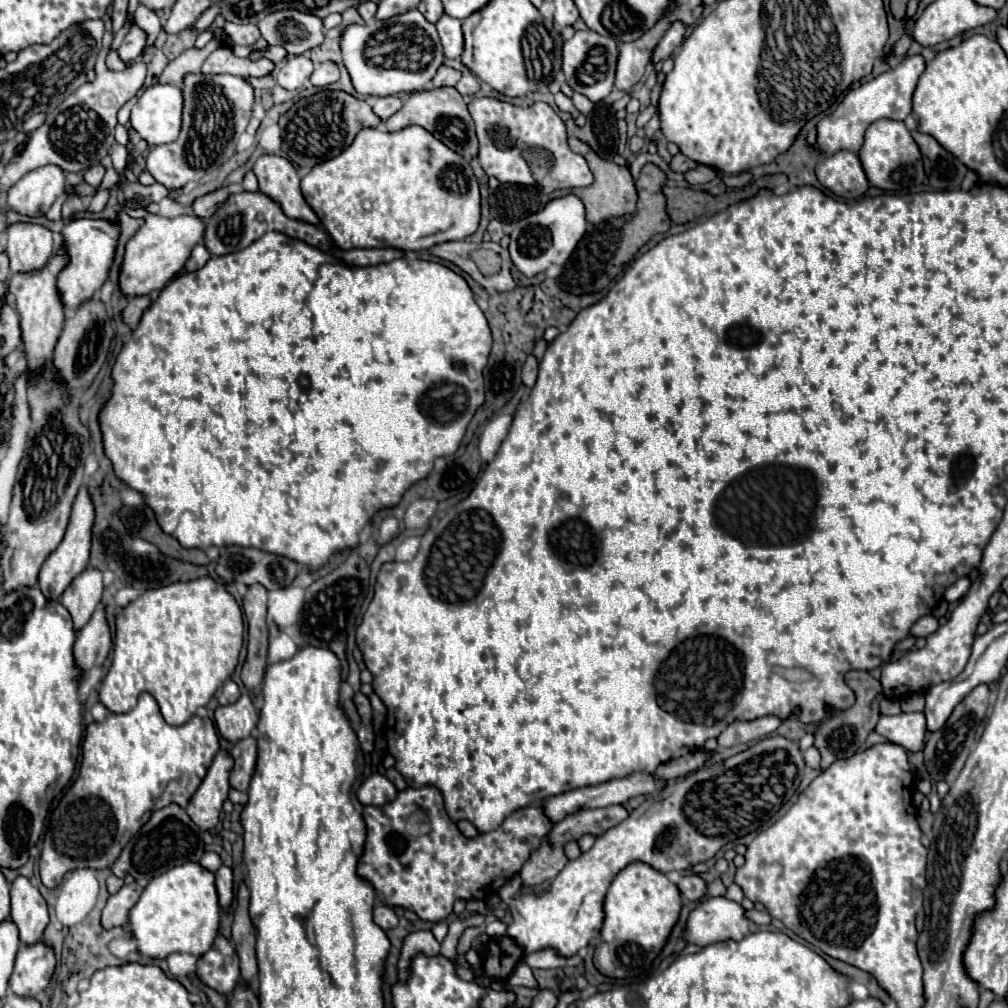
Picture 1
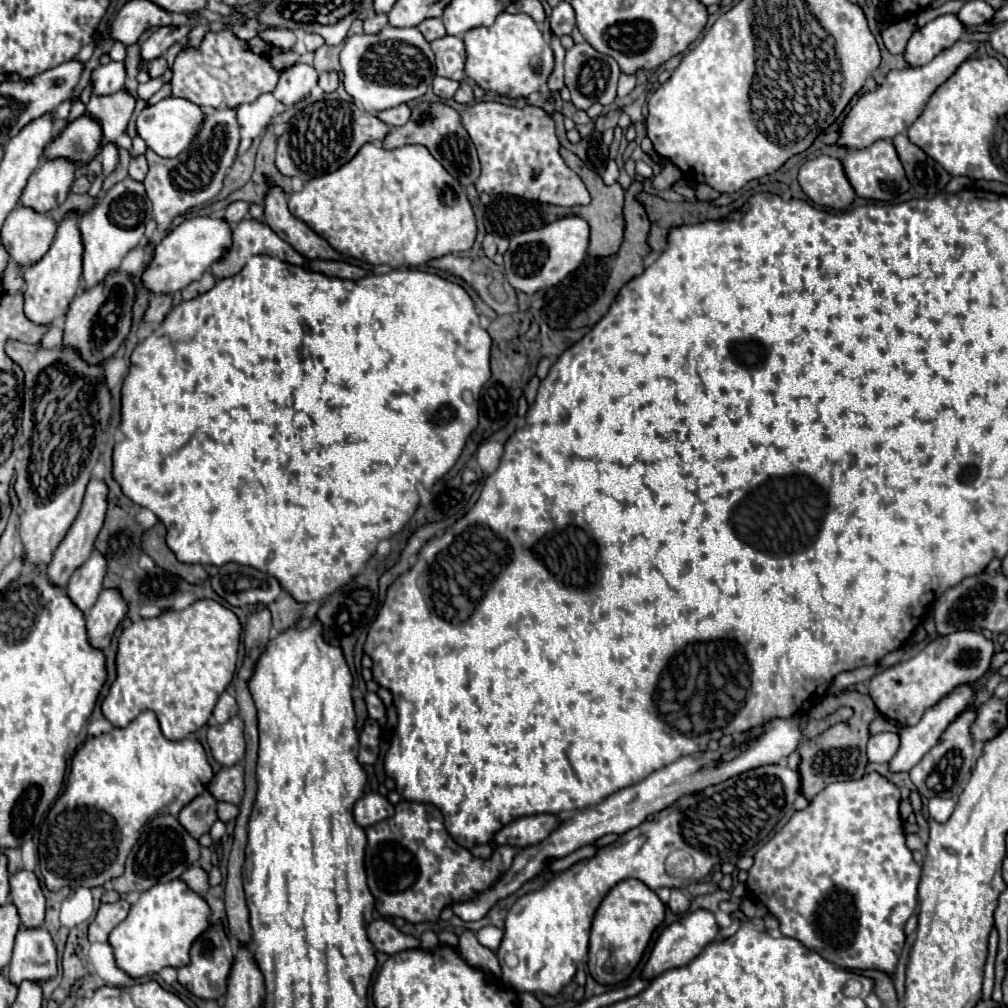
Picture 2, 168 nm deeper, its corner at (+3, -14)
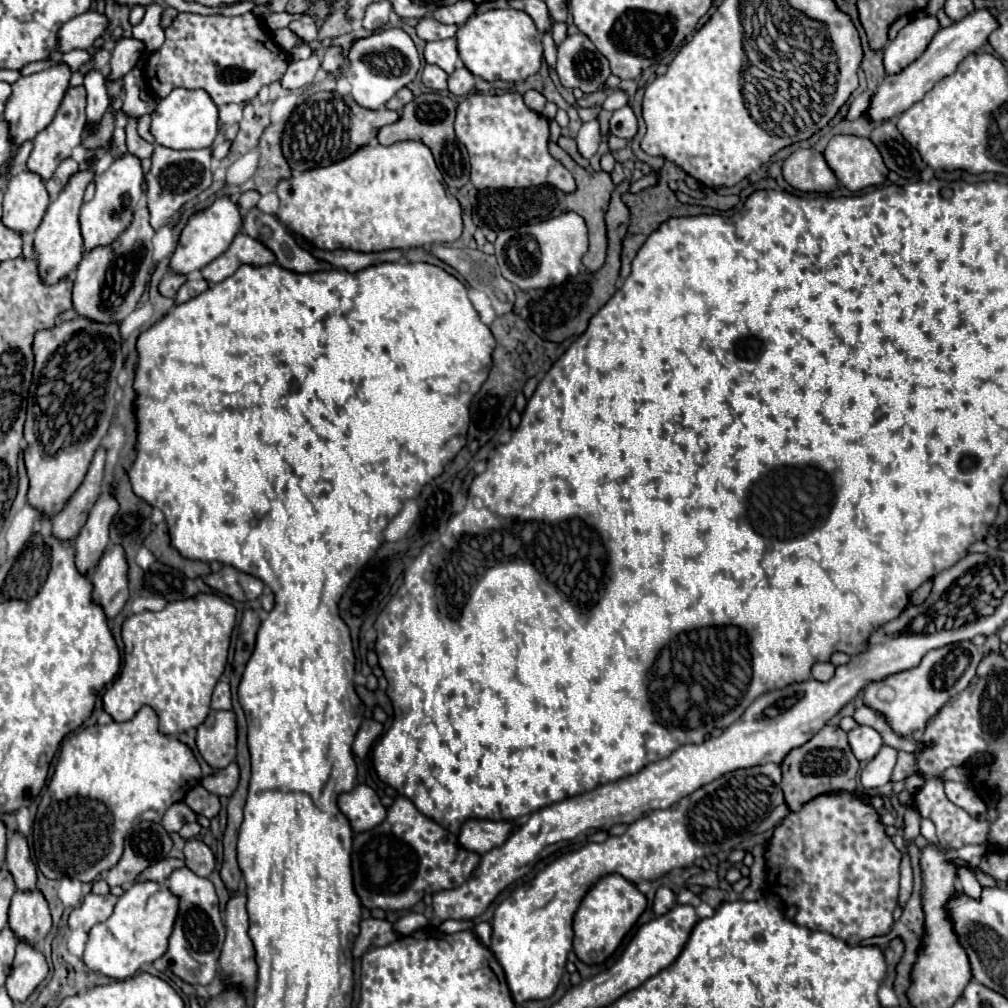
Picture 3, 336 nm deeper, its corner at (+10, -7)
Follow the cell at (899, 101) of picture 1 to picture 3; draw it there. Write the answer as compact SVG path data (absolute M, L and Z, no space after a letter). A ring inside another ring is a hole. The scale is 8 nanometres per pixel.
M982 8L982 10L976 10L972 12L970 16L954 22L952 26L948 28L940 28L936 32L936 36L932 38L932 42L928 44L926 52L916 60L912 62L908 68L904 68L900 74L892 74L892 76L886 76L884 82L878 86L878 92L874 94L872 98L872 104L870 104L870 110L866 112L870 116L870 120L890 120L894 116L898 116L900 112L908 110L916 100L922 100L924 94L928 90L932 90L932 86L950 76L952 72L956 72L956 66L960 64L960 60L972 52L976 52L986 40L988 36L998 28L998 20L994 16L994 10L988 10L988 8Z

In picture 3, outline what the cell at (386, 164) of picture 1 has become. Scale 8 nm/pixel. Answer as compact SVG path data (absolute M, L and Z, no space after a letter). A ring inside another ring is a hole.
M412 140L392 146L372 142L342 162L280 180L280 184L276 184L276 194L280 198L276 218L284 222L290 232L304 238L318 250L350 248L358 252L382 252L390 248L414 248L434 242L450 244L462 234L462 212L456 196L446 188L430 148Z

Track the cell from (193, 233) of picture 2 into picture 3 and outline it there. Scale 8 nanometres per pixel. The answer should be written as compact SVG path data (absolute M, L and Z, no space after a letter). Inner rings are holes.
M230 196L218 198L210 208L194 214L188 220L186 228L180 234L176 252L172 254L170 268L180 274L190 274L194 270L202 270L206 264L210 264L214 258L218 258L220 254L224 254L228 250L228 246L232 244L232 240L240 232L240 228L242 228L242 214L240 214L238 204Z

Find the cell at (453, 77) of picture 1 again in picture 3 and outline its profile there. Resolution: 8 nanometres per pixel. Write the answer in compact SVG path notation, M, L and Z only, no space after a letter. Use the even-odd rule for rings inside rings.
M426 64L426 66L424 66L422 84L428 86L430 90L434 90L434 92L446 90L446 80L448 80L448 74L446 74L442 68L438 68L438 66L434 66L434 64Z

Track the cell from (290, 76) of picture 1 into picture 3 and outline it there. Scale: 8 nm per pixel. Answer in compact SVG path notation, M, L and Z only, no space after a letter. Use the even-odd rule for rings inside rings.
M312 54L306 60L290 62L286 74L282 76L282 86L284 88L302 88L306 84L312 84L318 68L320 68L320 58L316 54Z

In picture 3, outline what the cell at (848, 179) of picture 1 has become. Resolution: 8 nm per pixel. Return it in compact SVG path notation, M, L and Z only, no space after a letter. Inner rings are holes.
M798 148L782 164L784 180L800 192L832 192L838 186L834 172L816 150Z

